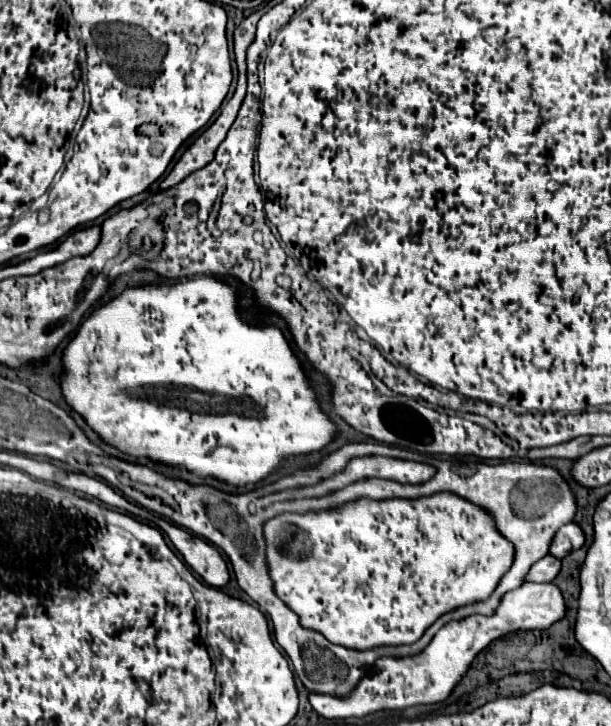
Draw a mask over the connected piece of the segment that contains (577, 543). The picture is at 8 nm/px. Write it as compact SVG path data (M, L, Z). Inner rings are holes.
M570 522L570 524L562 526L562 528L556 532L556 536L554 536L554 540L552 540L552 546L550 546L550 554L556 556L556 558L564 558L564 556L568 556L570 552L582 548L584 542L586 542L586 536L584 536L582 528L580 528L578 524Z

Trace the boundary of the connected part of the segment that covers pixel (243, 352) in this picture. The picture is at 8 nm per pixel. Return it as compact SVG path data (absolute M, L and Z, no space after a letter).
M202 276L202 278L184 280L184 282L176 282L176 284L164 284L164 286L146 286L146 288L130 288L130 290L124 290L120 296L116 296L114 300L110 300L108 304L104 304L102 308L98 308L98 310L78 328L76 336L72 338L72 342L70 342L70 344L66 346L66 350L64 350L64 370L66 370L66 374L62 376L62 394L64 394L66 402L68 402L76 412L80 412L80 416L86 418L88 426L90 426L94 432L98 432L104 440L108 440L110 444L118 446L120 450L124 450L124 452L130 454L132 458L150 458L150 460L154 460L154 462L160 462L160 464L166 464L166 466L172 466L172 468L182 466L182 468L190 470L190 472L194 472L194 474L198 474L198 476L212 476L212 478L220 478L220 480L230 482L230 484L246 486L246 484L260 482L260 480L264 480L274 468L278 468L284 458L296 456L296 454L308 454L308 452L312 452L312 450L320 450L320 448L324 448L324 446L334 438L334 432L336 432L336 426L334 426L334 424L330 422L330 418L320 410L320 406L318 406L318 402L316 402L316 396L314 396L314 392L312 392L312 388L310 388L310 384L308 384L308 380L306 380L306 376L304 376L304 372L302 372L302 368L300 368L300 362L298 362L298 358L294 356L294 352L292 352L288 340L284 338L284 334L282 334L276 326L254 324L252 320L248 320L248 314L246 314L246 312L238 312L236 290L234 290L230 284L226 284L226 282L222 282L222 280L214 278L214 276Z

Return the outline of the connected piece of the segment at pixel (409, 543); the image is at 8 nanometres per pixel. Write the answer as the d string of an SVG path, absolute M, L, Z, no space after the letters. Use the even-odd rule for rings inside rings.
M436 492L432 496L420 496L414 500L402 500L402 498L386 498L386 500L372 500L372 498L358 498L354 502L346 502L342 506L336 506L334 510L318 510L318 512L282 512L266 522L266 566L268 576L274 582L276 596L300 618L302 628L310 628L318 634L322 634L326 640L338 646L348 646L354 650L372 650L376 646L404 646L414 644L420 640L420 636L446 612L452 612L456 608L462 608L466 604L476 604L482 600L488 600L492 592L496 590L502 576L510 570L514 562L514 544L504 538L496 526L494 516L490 516L482 506L476 506L474 502L454 494L454 492Z

